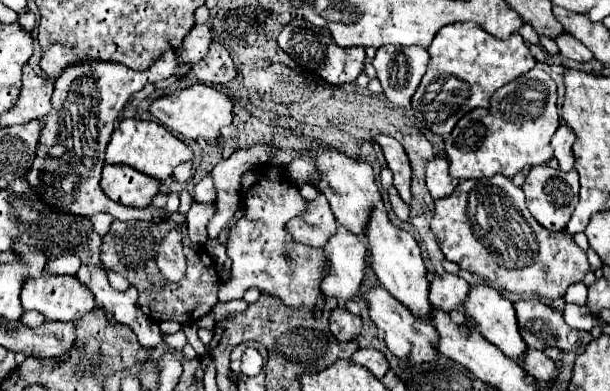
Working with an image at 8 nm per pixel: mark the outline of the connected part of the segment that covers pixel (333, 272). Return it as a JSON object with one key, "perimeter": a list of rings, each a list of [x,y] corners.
{"perimeter":[[[340,225],[324,251],[330,267],[322,279],[322,293],[326,297],[336,297],[344,305],[360,295],[364,269],[368,267],[368,249],[358,235]]]}

